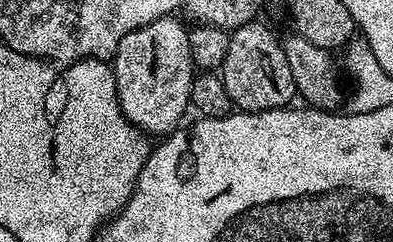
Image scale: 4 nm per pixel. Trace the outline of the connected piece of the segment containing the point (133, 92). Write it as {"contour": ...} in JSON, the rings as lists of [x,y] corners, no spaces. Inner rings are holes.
{"contour":[[[178,17],[158,18],[133,32],[129,32],[121,40],[117,52],[113,56],[113,69],[117,96],[121,104],[121,112],[144,135],[159,134],[166,136],[178,129],[183,113],[191,106],[191,89],[197,75],[195,57],[189,48],[188,27],[178,22]]]}

